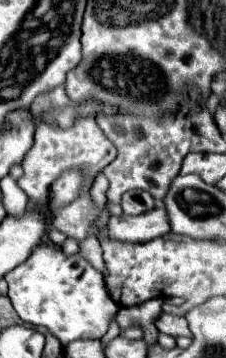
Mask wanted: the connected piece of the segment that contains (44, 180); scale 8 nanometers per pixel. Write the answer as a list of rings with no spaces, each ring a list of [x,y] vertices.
[[[91,117],[77,119],[75,125],[71,129],[65,129],[65,131],[57,129],[57,127],[49,127],[49,125],[37,125],[37,129],[35,129],[35,145],[31,147],[31,151],[27,153],[27,157],[23,161],[25,175],[17,183],[29,195],[29,199],[35,205],[45,205],[47,195],[49,195],[49,185],[65,169],[79,167],[87,175],[99,173],[105,165],[109,165],[115,159],[115,155],[117,155],[115,145],[103,135],[97,121],[91,119]]]

